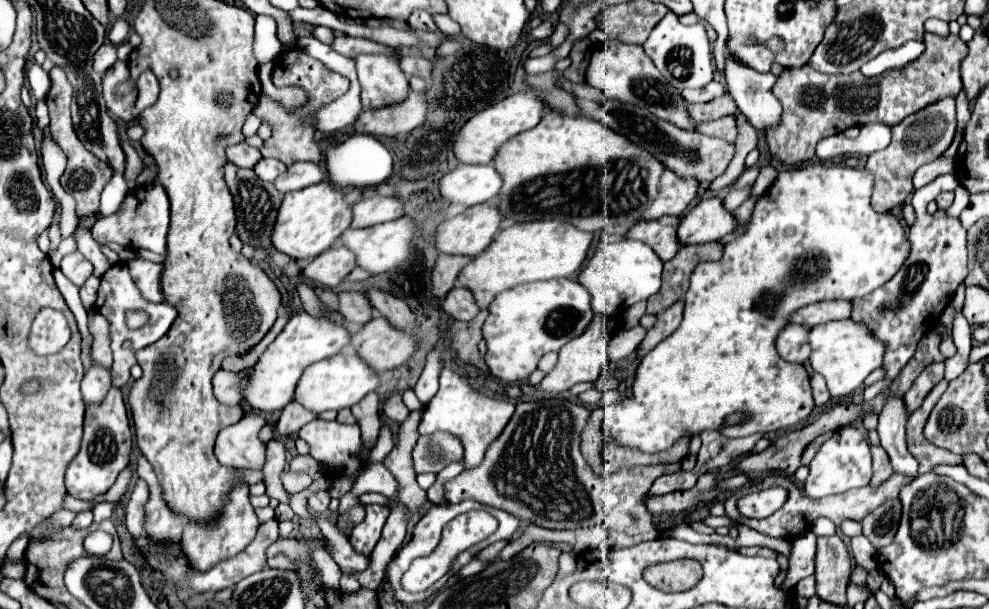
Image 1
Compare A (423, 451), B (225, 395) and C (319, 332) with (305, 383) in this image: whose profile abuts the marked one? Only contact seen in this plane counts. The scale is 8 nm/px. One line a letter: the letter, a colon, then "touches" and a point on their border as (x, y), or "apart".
A: apart
B: apart
C: touches (313, 363)

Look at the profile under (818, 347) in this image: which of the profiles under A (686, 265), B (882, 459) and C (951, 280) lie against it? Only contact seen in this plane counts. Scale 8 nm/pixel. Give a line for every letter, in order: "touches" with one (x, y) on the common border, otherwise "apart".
A: apart
B: apart
C: touches (874, 335)

